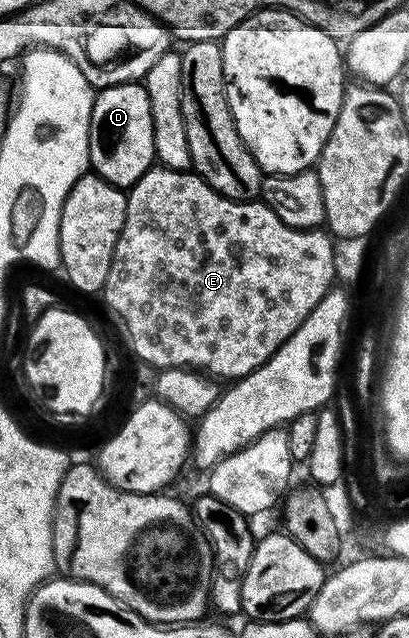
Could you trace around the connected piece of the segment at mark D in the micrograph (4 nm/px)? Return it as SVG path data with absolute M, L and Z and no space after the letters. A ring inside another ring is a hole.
M144 83L117 84L100 89L93 97L93 109L89 119L90 169L115 187L128 190L139 182L139 178L143 178L148 168L154 167L156 158L155 130L151 122L151 98L147 98Z

